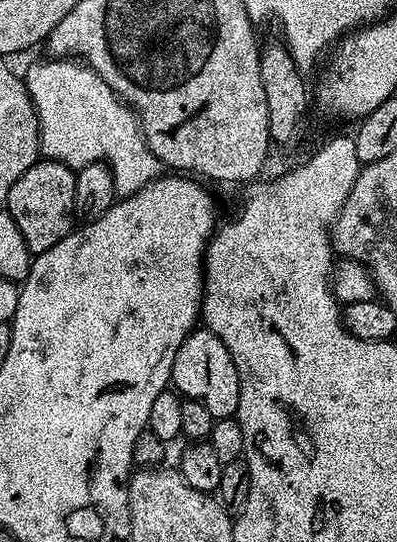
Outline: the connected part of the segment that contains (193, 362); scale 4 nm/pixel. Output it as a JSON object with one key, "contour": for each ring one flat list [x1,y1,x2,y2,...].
{"contour":[[196,329,181,345,175,356,171,386,182,399,198,402,203,408,207,408,214,420,234,417,239,408,241,385,235,360,231,360,231,352,223,348,223,342,212,330]]}

